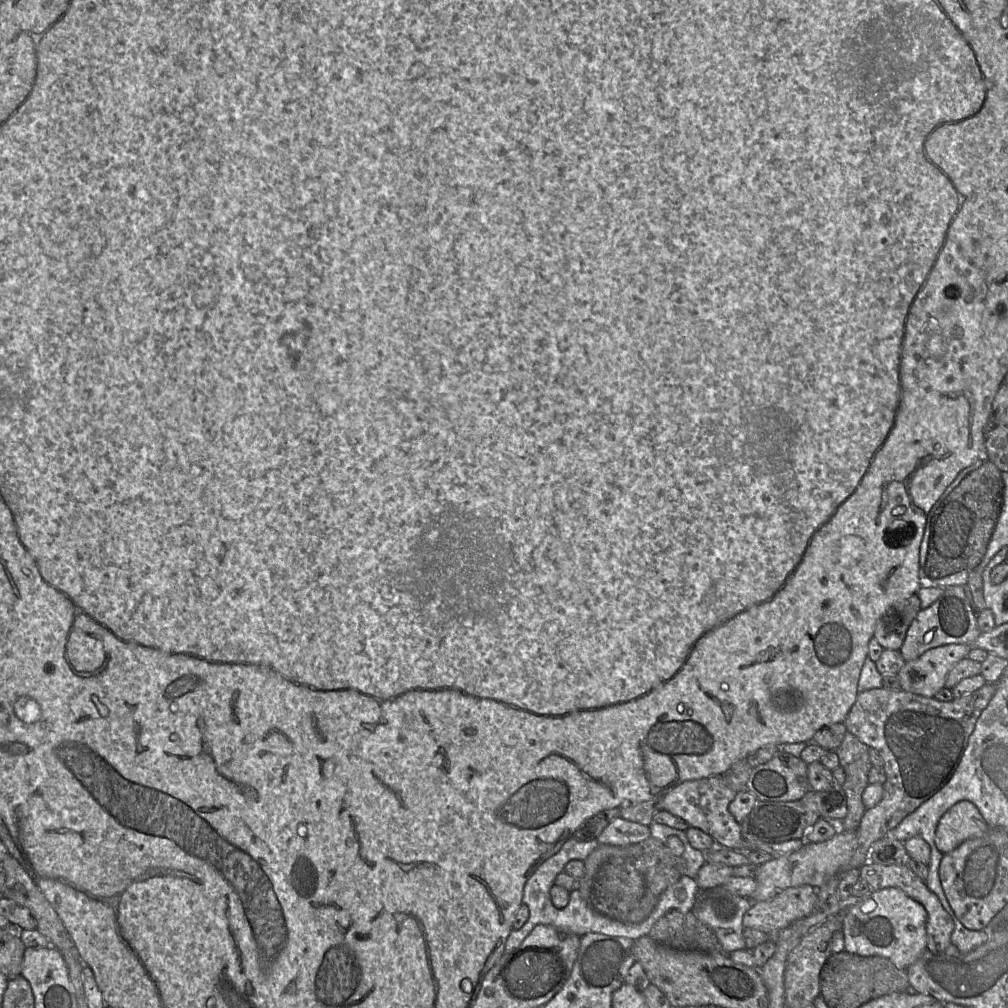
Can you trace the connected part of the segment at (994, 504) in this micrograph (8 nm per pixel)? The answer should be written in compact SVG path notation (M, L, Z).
M985 456L973 464L980 465L967 474L948 494L942 494L931 508L922 540L928 539L928 553L923 572L925 579L939 579L960 571L974 570L982 561L1003 505L1004 482L1001 471Z

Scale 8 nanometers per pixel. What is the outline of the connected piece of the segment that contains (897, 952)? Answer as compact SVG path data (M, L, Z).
M900 888L872 890L868 894L847 901L847 909L843 913L842 932L846 951L862 956L883 956L898 968L907 970L927 949L927 911L920 902Z

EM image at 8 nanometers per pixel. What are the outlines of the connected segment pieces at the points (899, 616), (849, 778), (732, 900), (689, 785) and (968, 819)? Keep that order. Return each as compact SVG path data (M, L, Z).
M917 594L894 603L878 619L873 637L883 649L899 650L910 624L920 610Z
M846 731L843 741L836 748L839 763L845 771L842 785L847 797L848 813L840 822L840 830L857 831L866 810L862 794L868 782L868 772L872 767L869 747L851 732Z
M723 895L716 899L696 900L694 915L713 930L727 955L746 948L743 938L743 916L753 901L737 896Z
M723 775L688 780L671 788L661 797L662 809L681 817L689 826L709 834L715 840L716 846L746 852L746 841L741 834L741 824L729 811L729 804L736 794L736 791L726 785Z
M962 800L940 818L935 832L935 844L945 854L967 839L984 835L989 829L978 808L972 802Z

